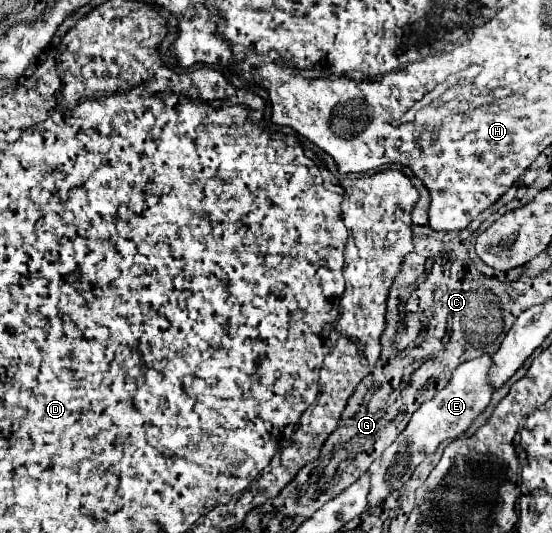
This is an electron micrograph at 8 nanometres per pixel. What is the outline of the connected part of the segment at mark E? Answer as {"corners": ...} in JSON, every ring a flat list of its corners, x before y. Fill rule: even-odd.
{"corners":[[483,354,475,360,463,362,461,366,455,368,449,384,443,390,439,390,439,394,435,394,431,400,423,402,423,406,419,406,417,412,413,412,407,428,385,450,385,454,381,454,369,466,369,470,373,472,371,490,369,490,371,506,381,504,393,490,401,488,411,478,413,470,429,454,433,454,443,440,455,440,457,436,461,436,471,426,471,422,487,408,493,394,493,388,489,386,491,362,493,362,493,354]]}

